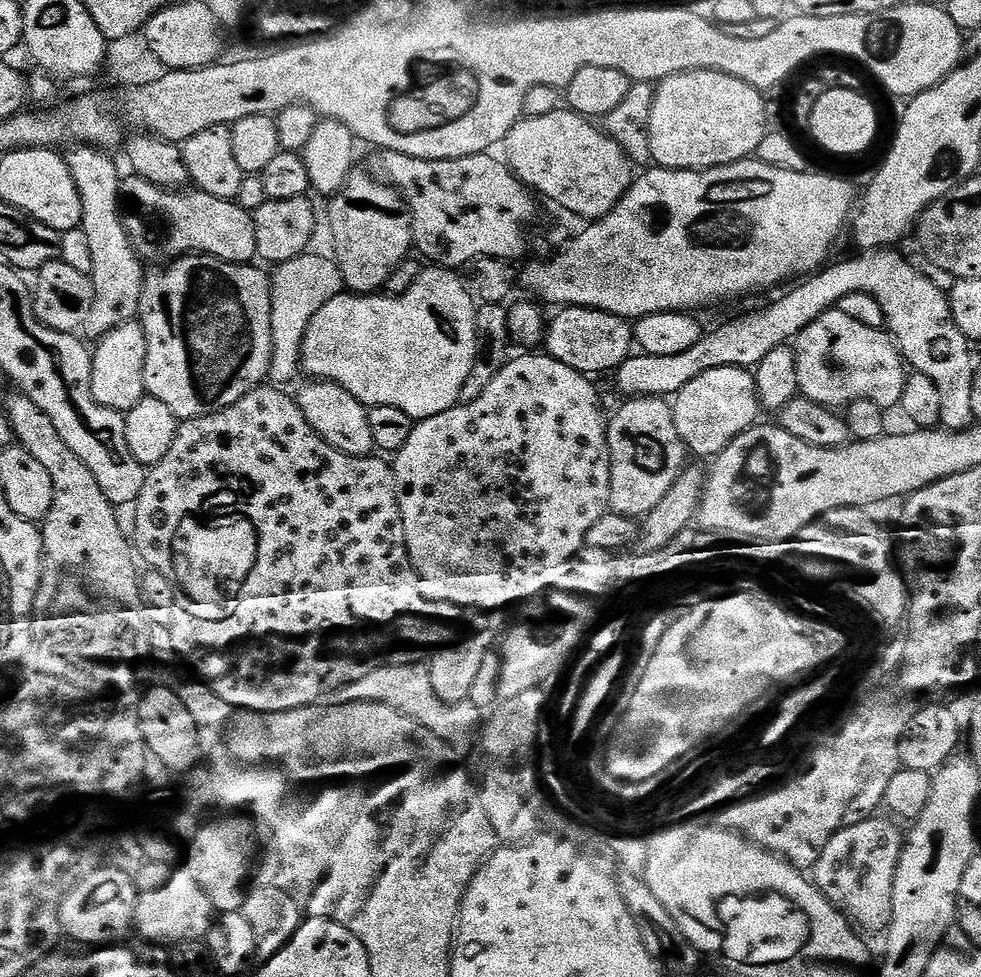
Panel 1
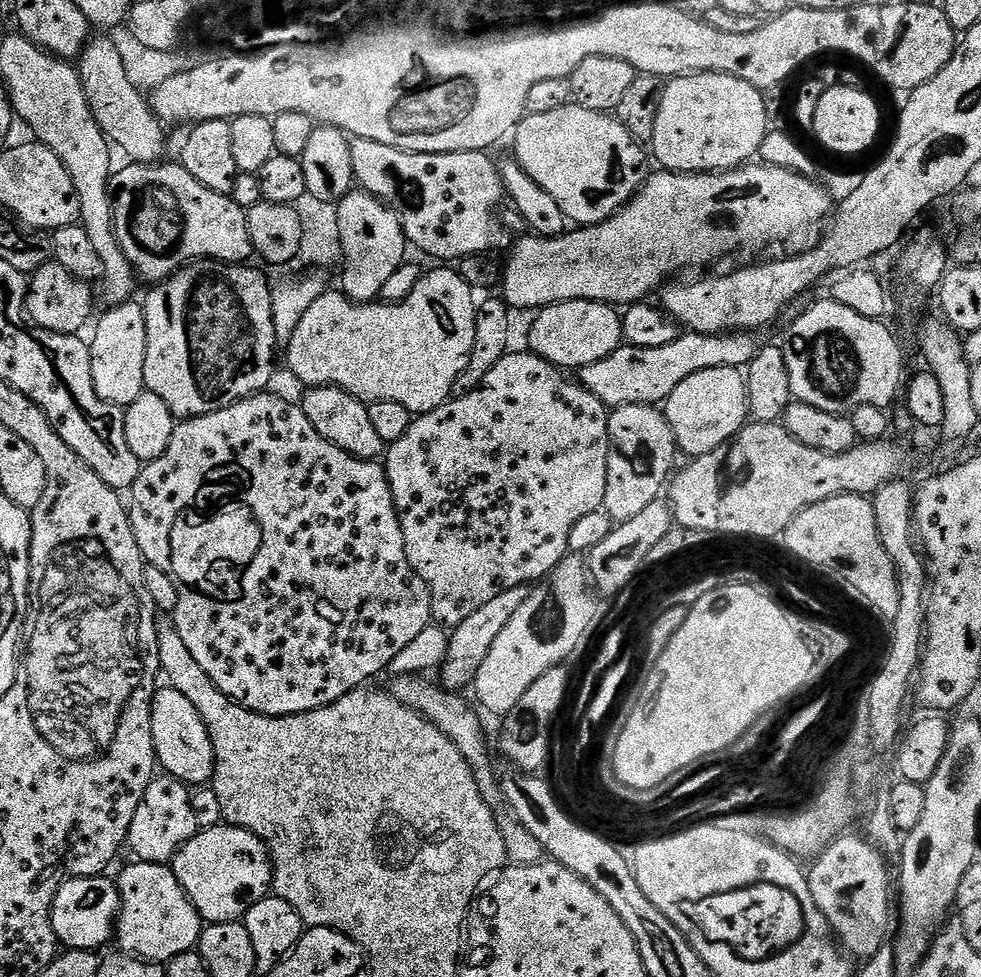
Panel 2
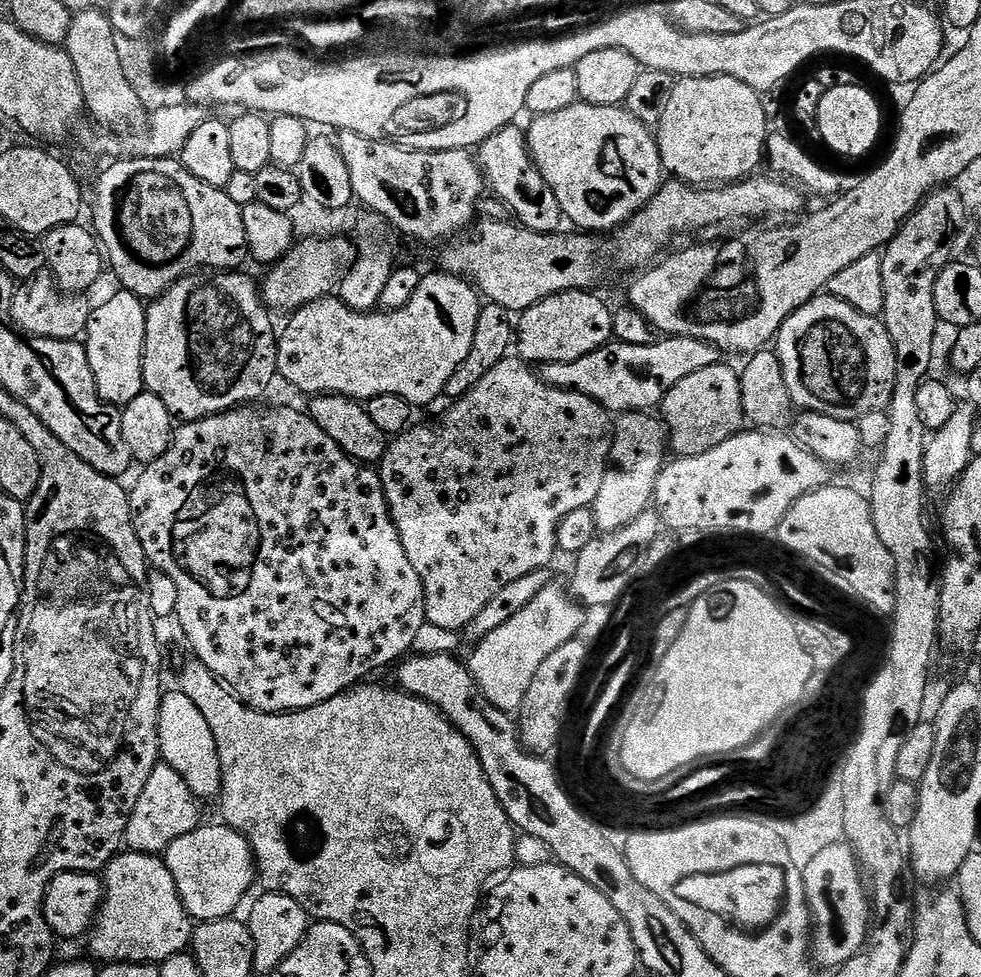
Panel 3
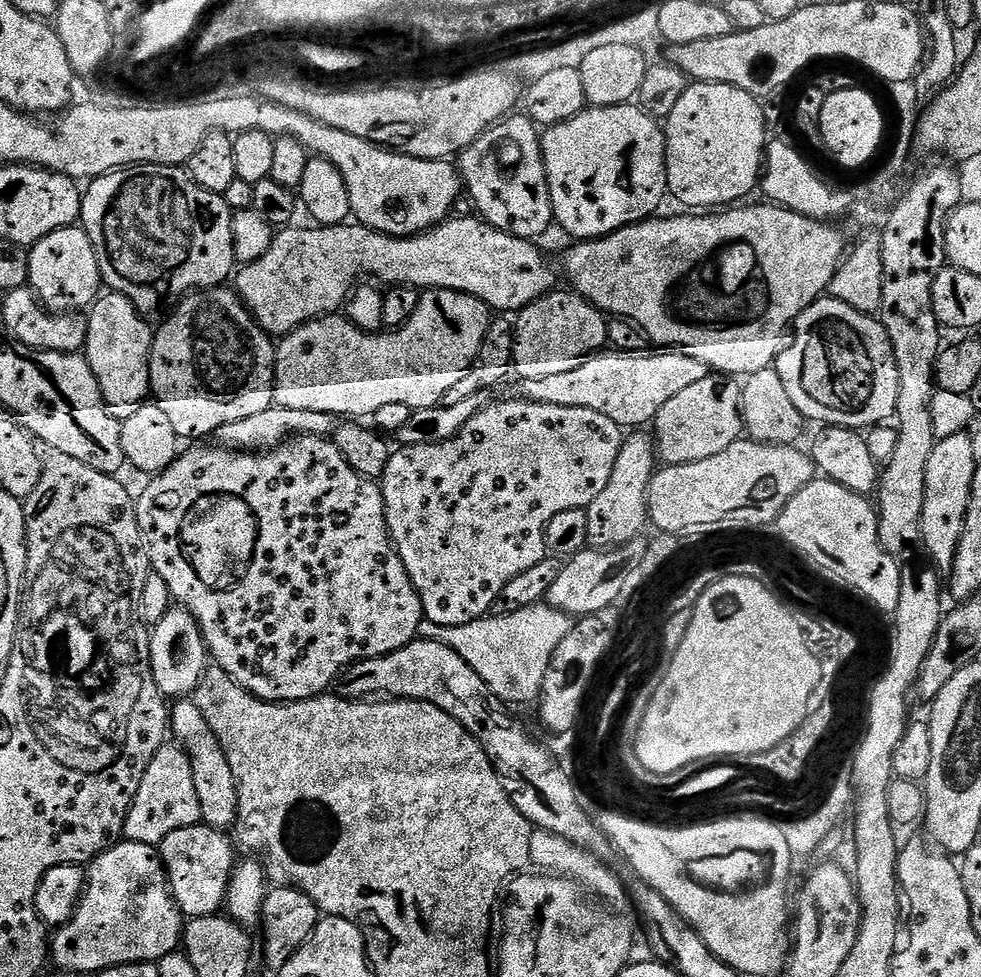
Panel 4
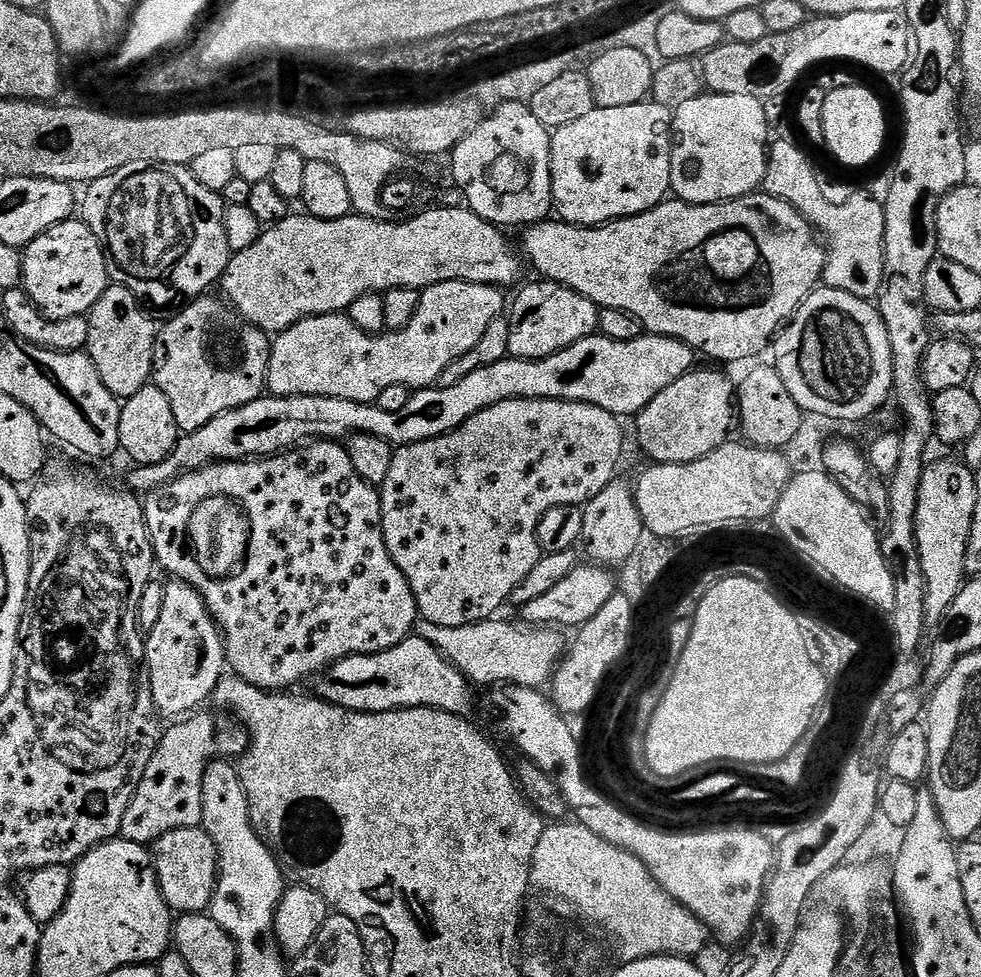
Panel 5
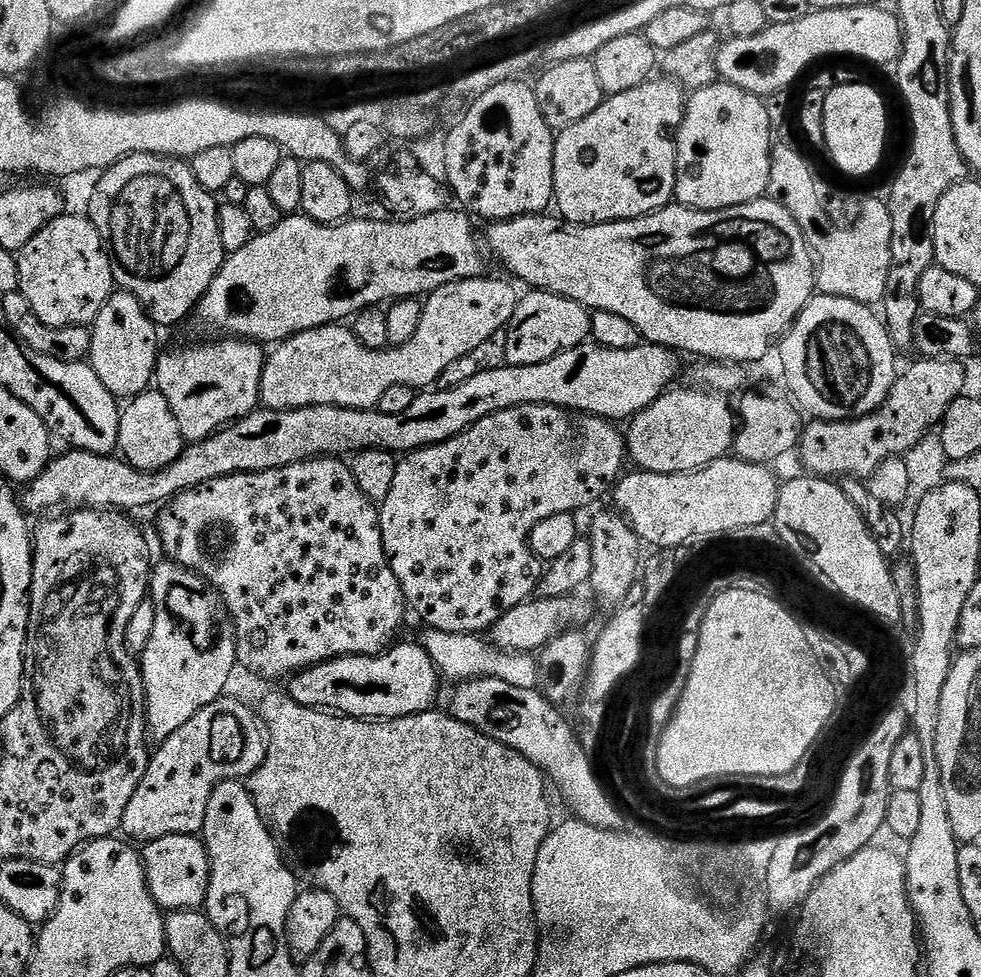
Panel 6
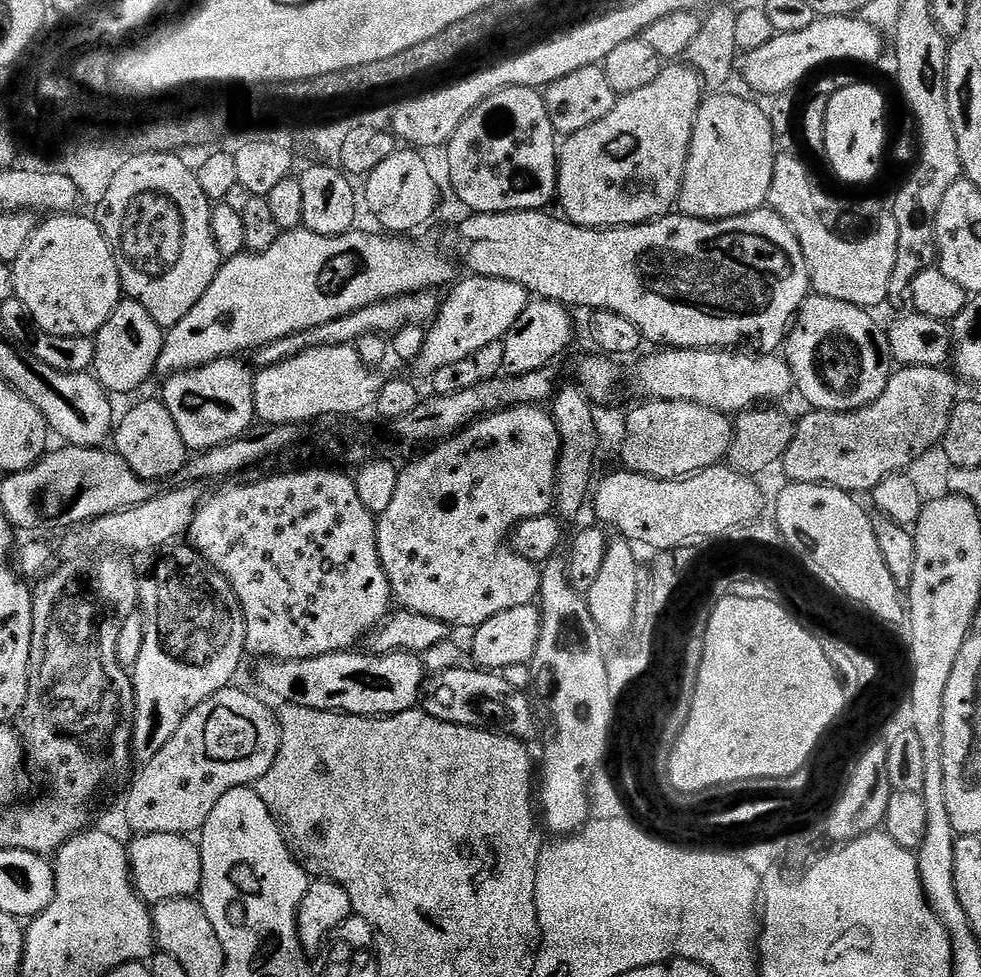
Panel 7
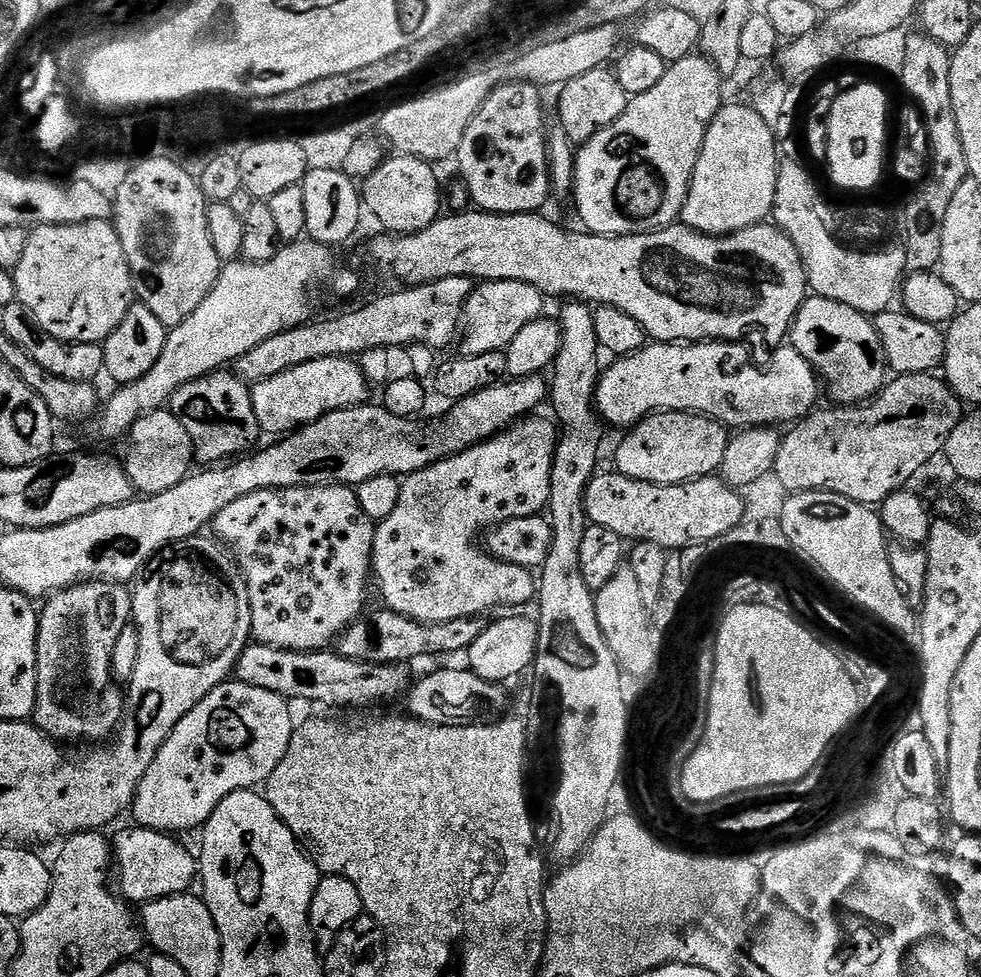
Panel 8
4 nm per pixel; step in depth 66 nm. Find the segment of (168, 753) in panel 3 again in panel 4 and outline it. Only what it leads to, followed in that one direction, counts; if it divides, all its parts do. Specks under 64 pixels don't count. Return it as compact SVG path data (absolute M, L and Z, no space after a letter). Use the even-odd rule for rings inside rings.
M180 698L171 705L170 732L173 737L177 736L175 739L179 747L184 749L192 763L194 790L198 790L201 821L217 830L231 829L235 825L238 814L238 790L234 770L230 770L230 762L218 738L210 730L202 710L198 710L198 706L191 699Z

